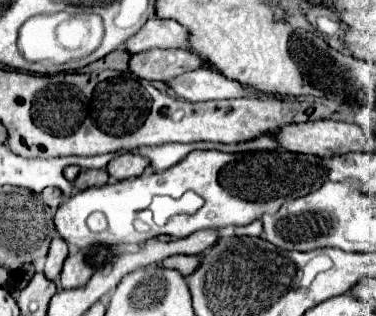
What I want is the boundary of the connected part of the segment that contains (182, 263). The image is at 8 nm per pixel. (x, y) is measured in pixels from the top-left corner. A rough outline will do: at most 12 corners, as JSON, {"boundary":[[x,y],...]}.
{"boundary":[[173,256],[161,266],[177,268],[183,276],[193,274],[201,256]]}

